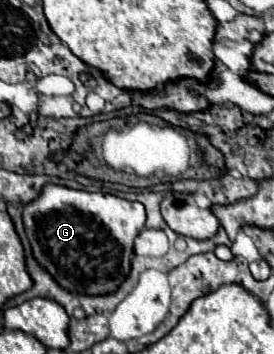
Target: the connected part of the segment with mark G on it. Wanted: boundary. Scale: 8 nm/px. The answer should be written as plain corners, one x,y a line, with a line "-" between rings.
46,183
40,195
22,209
22,219
34,259
54,277
54,281
58,281
58,285
62,285
62,289
76,295
106,295
114,293
130,275
134,239
146,223
146,213
144,205
138,201
128,201
110,193
88,193

